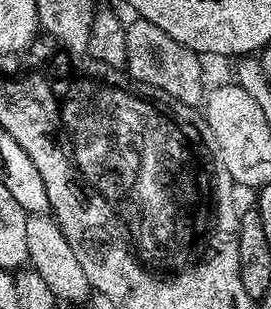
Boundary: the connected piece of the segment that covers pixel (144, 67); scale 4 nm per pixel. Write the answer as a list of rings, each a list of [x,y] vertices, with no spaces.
[[[135,18],[132,24],[126,25],[125,34],[125,72],[131,80],[153,86],[157,90],[165,90],[173,98],[183,104],[198,109],[205,100],[205,87],[203,88],[203,64],[200,53],[181,46],[161,26],[153,26],[153,22],[142,18]]]

